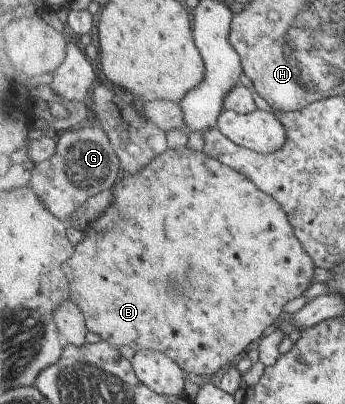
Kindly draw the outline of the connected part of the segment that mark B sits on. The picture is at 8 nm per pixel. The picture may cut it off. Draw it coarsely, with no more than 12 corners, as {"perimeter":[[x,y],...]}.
{"perimeter":[[187,146],[65,263],[87,328],[210,377],[312,286],[277,198]]}

